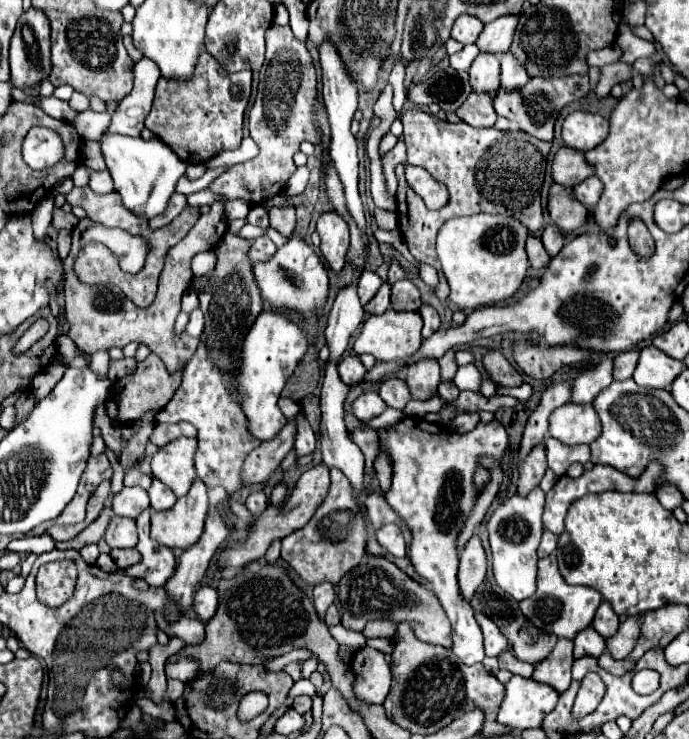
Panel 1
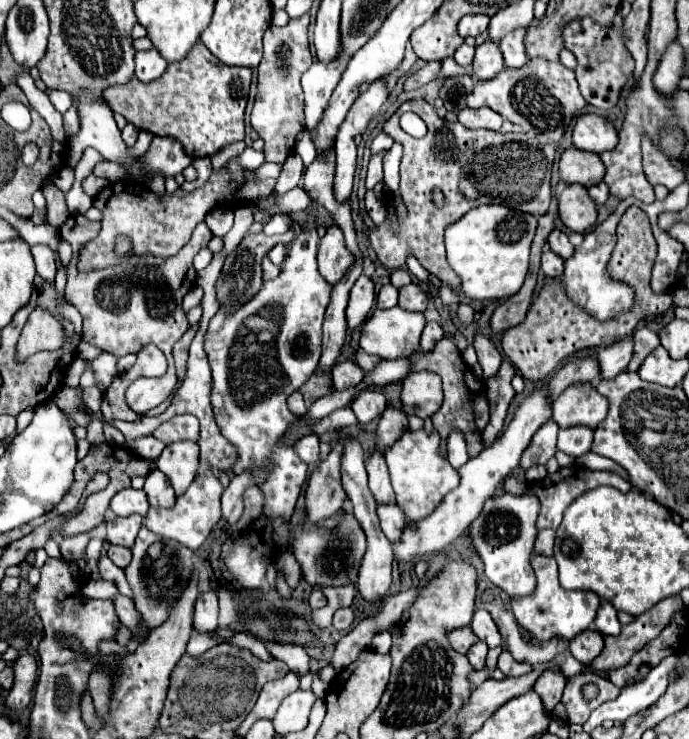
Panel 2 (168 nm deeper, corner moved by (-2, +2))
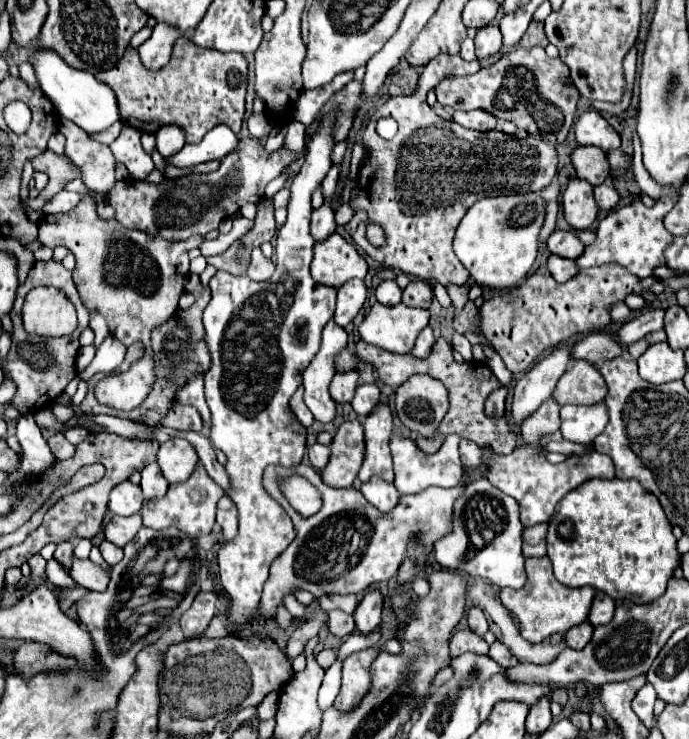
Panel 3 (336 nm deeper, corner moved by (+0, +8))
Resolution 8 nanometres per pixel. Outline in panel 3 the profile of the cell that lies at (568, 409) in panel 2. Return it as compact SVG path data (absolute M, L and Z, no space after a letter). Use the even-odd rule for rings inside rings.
M576 361L560 377L552 397L558 405L598 405L606 397L606 385L594 365Z

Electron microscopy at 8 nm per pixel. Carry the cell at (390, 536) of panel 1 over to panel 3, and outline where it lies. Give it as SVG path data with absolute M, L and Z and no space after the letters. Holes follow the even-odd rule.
M376 477L376 481L364 483L360 491L366 497L366 501L372 503L382 513L392 511L396 507L396 503L400 501L400 493L396 491L396 487L388 485L386 481L380 481L378 477Z

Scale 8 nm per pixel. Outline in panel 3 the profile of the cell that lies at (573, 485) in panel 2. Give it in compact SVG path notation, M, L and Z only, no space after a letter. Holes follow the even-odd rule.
M518 445L510 455L496 457L496 461L492 461L492 465L488 465L488 469L486 469L486 479L494 487L498 487L500 491L504 491L506 495L514 497L520 503L520 519L522 519L524 527L550 521L558 501L566 493L570 493L572 489L582 485L584 481L590 481L594 477L600 477L600 479L616 477L614 463L608 455L594 451L584 457L566 457L562 463L552 465L546 461L546 457L538 457L538 449L540 447L532 449L530 445Z

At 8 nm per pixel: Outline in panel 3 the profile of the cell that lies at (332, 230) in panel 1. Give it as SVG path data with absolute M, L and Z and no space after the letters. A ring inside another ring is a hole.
M332 233L324 241L316 243L310 271L316 281L324 285L340 287L348 279L354 277L364 279L368 271L368 263L352 243L348 243L342 235Z

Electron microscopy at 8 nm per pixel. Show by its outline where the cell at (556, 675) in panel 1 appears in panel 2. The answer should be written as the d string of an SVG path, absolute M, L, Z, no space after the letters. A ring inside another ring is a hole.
M546 671L546 673L542 673L538 677L538 681L534 685L534 691L540 695L542 705L544 705L544 711L548 715L554 713L554 707L556 707L556 703L562 697L564 685L566 685L566 679L558 671Z

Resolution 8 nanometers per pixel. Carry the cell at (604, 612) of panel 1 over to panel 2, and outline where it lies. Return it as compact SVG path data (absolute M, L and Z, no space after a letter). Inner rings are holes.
M602 601L598 607L598 615L594 619L594 627L602 635L618 635L620 633L620 621L616 617L616 609L610 601Z

